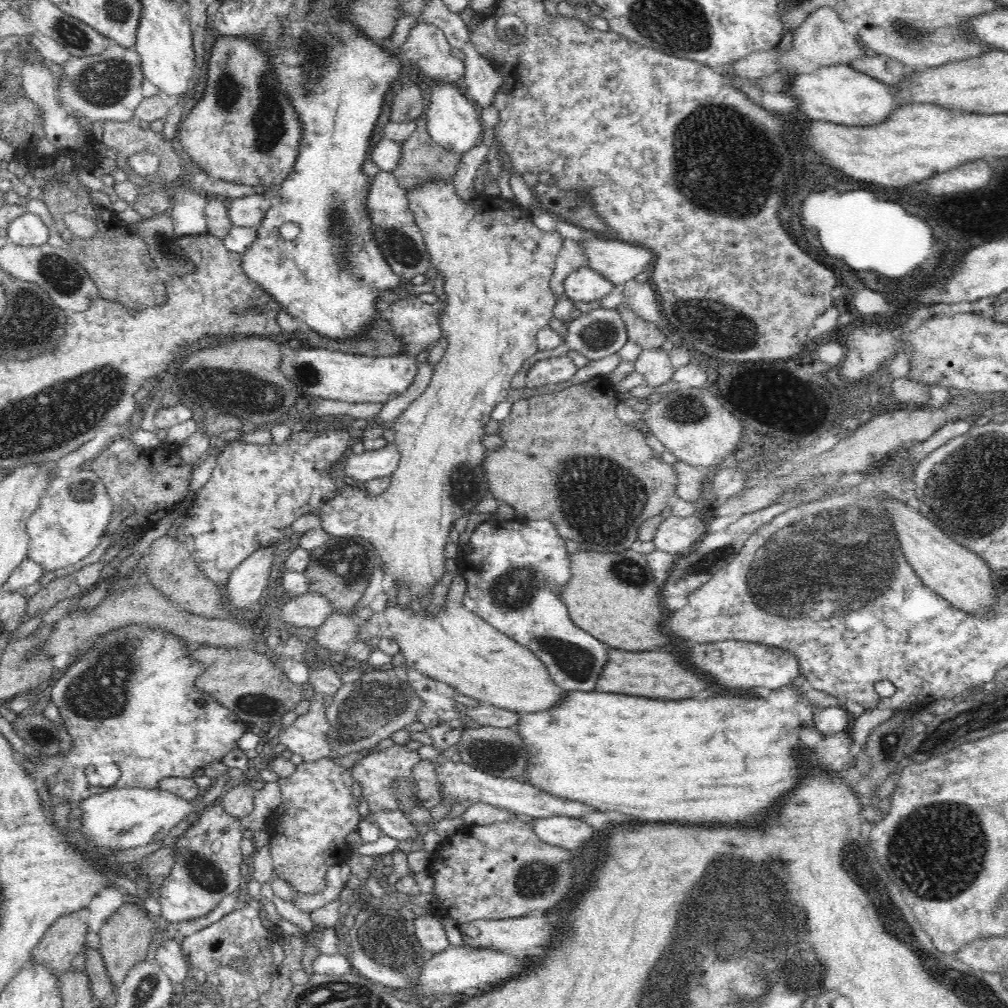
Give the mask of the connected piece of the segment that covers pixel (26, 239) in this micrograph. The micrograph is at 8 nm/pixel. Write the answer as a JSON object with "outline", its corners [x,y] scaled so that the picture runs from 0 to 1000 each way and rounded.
{"outline":[[[29,210],[14,216],[6,227],[8,239],[20,244],[42,244],[52,231],[40,214]]]}

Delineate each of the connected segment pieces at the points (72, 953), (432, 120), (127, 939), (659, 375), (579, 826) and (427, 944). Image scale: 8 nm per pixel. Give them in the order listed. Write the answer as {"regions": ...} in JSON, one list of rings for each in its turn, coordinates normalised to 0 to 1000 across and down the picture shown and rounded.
{"regions":[[[[88,901],[62,909],[50,919],[35,939],[30,955],[47,958],[56,968],[61,968],[70,961],[72,951],[85,938],[89,909]]],[[[438,82],[428,89],[427,103],[424,108],[424,130],[428,138],[438,147],[459,153],[472,145],[478,133],[476,107],[461,95],[457,83]]],[[[127,894],[97,925],[99,928],[98,946],[103,952],[106,967],[115,980],[123,974],[123,970],[133,958],[144,954],[148,938],[158,925],[156,913],[149,913],[145,906],[142,901]]],[[[657,344],[650,346],[637,346],[629,358],[629,367],[639,372],[641,381],[652,384],[657,380],[668,377],[669,369],[663,349]]],[[[549,810],[530,813],[529,824],[542,837],[560,839],[563,843],[579,839],[591,829],[591,821],[569,811]]],[[[431,908],[413,910],[411,917],[413,932],[421,943],[432,946],[447,939],[440,919],[437,916],[437,910]]]]}

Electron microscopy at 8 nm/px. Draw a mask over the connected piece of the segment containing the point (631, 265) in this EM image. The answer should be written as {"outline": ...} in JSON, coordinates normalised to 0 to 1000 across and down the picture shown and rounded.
{"outline":[[[610,237],[574,239],[582,256],[581,265],[591,268],[610,283],[627,278],[647,262],[649,254],[639,245]]]}

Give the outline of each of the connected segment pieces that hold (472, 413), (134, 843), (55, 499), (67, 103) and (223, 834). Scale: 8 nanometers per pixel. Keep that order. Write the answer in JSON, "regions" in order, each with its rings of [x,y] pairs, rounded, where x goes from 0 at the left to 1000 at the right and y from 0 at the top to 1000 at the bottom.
{"regions":[[[[427,178],[419,185],[404,188],[406,207],[411,211],[412,219],[417,227],[419,236],[421,237],[423,246],[427,251],[428,264],[435,268],[434,272],[438,272],[440,276],[440,290],[442,291],[442,300],[440,307],[436,312],[436,318],[438,321],[438,327],[442,329],[444,343],[441,350],[434,363],[420,391],[415,396],[411,397],[404,407],[386,422],[391,426],[393,431],[392,439],[395,441],[397,447],[397,460],[394,466],[388,472],[388,480],[383,488],[369,492],[364,487],[358,487],[354,482],[339,482],[337,488],[331,491],[317,506],[312,508],[313,512],[317,513],[319,525],[329,533],[335,533],[338,536],[341,534],[349,534],[355,532],[365,536],[372,546],[375,553],[377,553],[377,560],[381,567],[384,564],[390,566],[391,575],[394,575],[395,585],[397,580],[404,578],[408,585],[409,596],[417,597],[417,594],[422,589],[425,589],[431,581],[435,573],[440,569],[440,553],[441,542],[446,534],[446,524],[452,522],[454,514],[458,511],[464,511],[469,508],[469,502],[472,502],[476,496],[486,493],[487,489],[484,488],[485,482],[480,471],[480,453],[483,451],[484,445],[478,441],[479,434],[482,432],[481,424],[488,418],[488,408],[497,399],[504,397],[506,389],[506,378],[510,371],[514,370],[518,361],[530,353],[534,349],[534,338],[532,338],[532,331],[544,322],[546,315],[549,313],[549,306],[552,299],[555,297],[546,286],[548,273],[550,272],[552,256],[558,248],[558,235],[554,231],[545,229],[538,229],[530,223],[527,219],[526,205],[520,205],[518,202],[513,201],[511,198],[503,199],[502,196],[496,195],[482,195],[475,189],[467,199],[462,200],[458,198],[452,191],[452,187],[449,181],[438,180],[437,178]]],[[[113,780],[78,795],[76,800],[82,803],[82,815],[77,819],[79,827],[82,827],[91,839],[117,844],[145,839],[163,831],[175,817],[179,817],[188,806],[195,803],[192,796],[183,794],[176,788],[158,781],[147,784]]],[[[87,461],[69,474],[56,471],[53,478],[42,490],[38,506],[28,515],[26,529],[30,534],[30,540],[27,554],[37,558],[46,566],[71,563],[72,560],[85,554],[93,544],[100,540],[102,533],[106,530],[111,509],[112,500],[106,484]]],[[[113,43],[98,56],[71,57],[65,64],[57,84],[58,99],[64,107],[85,120],[130,120],[135,106],[144,98],[141,92],[143,72],[135,48],[121,48]]],[[[218,793],[212,800],[197,805],[197,813],[173,835],[173,859],[163,873],[155,890],[161,904],[160,910],[173,919],[205,908],[219,893],[236,884],[243,867],[240,835],[240,814],[224,806]]]]}

